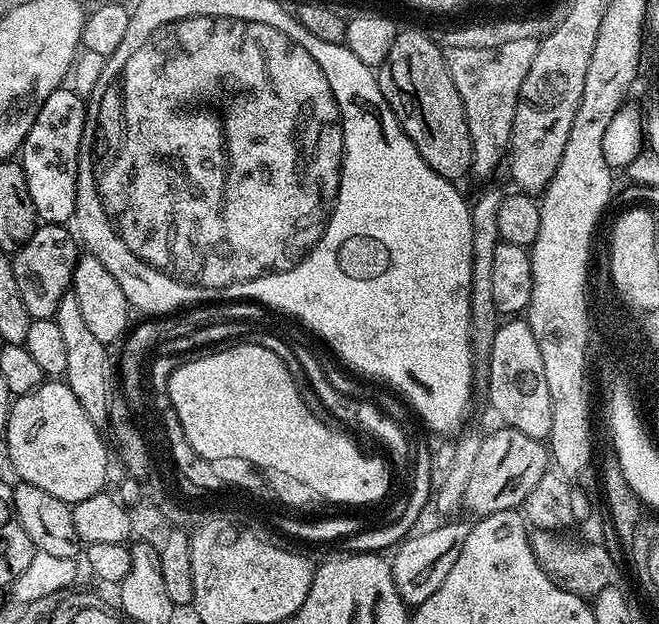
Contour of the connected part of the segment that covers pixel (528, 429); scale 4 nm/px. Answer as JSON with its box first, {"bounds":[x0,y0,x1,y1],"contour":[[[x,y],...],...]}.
{"bounds":[486,318,550,442],"contour":[[[508,318],[499,325],[494,334],[494,342],[490,346],[490,354],[486,357],[488,364],[488,400],[492,408],[501,416],[507,427],[528,434],[530,438],[544,442],[550,434],[550,389],[546,387],[546,370],[542,370],[542,353],[538,350],[538,342],[534,342],[534,334],[530,330],[527,319]]]}

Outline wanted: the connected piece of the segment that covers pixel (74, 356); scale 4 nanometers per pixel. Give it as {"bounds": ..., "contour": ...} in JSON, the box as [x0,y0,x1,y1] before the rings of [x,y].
{"bounds":[54,290,110,426],"contour":[[[71,290],[58,302],[58,310],[54,317],[57,326],[62,329],[63,340],[66,345],[66,374],[63,379],[74,390],[74,398],[82,402],[82,410],[98,426],[107,425],[108,422],[108,402],[110,391],[108,392],[108,352],[109,349],[102,342],[98,342],[98,337],[90,331],[82,315],[82,309],[78,306],[78,298]]]}

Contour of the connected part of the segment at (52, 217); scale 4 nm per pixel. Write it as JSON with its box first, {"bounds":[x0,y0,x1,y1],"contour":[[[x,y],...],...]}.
{"bounds":[18,86,88,225],"contour":[[[61,86],[42,102],[42,110],[38,110],[38,118],[34,118],[34,126],[30,126],[30,134],[26,134],[24,144],[20,147],[18,159],[22,170],[26,170],[26,186],[30,186],[30,202],[34,202],[37,221],[45,224],[67,225],[76,215],[78,202],[78,176],[82,171],[82,134],[86,130],[88,105],[85,97],[77,94],[71,86]]]}

